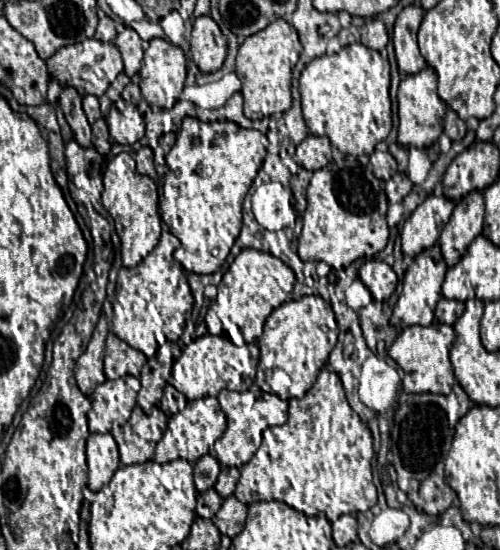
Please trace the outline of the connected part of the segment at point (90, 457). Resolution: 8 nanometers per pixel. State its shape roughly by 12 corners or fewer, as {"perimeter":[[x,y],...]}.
{"perimeter":[[110,433],[86,441],[88,487],[98,491],[120,467]]}

